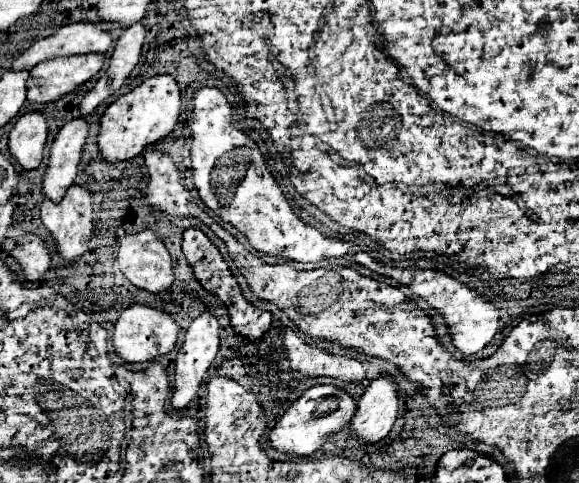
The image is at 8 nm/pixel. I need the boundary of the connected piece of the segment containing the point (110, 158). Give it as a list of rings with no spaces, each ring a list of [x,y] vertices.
[[[169,74],[147,78],[135,90],[119,96],[101,116],[101,130],[97,136],[97,148],[105,162],[121,162],[139,156],[147,146],[169,136],[177,124],[181,106],[179,86]]]

